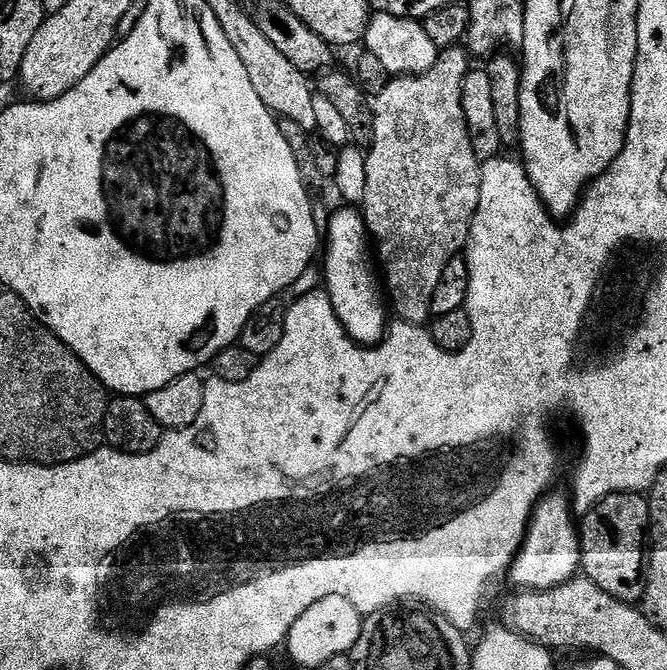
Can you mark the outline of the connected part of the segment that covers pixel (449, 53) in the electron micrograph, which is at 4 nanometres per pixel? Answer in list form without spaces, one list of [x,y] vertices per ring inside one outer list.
[[[463,47],[445,48],[430,70],[417,76],[389,79],[386,90],[375,93],[371,105],[374,138],[366,152],[366,194],[362,215],[369,237],[374,241],[374,252],[380,255],[382,284],[391,311],[395,315],[397,312],[408,326],[429,323],[438,278],[442,278],[446,262],[465,251],[476,220],[482,161],[474,154],[466,114],[462,110],[462,82],[470,71],[468,60],[469,53]]]

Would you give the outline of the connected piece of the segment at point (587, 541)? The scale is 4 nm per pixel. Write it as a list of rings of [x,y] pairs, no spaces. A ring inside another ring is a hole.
[[[612,492],[583,513],[578,524],[580,566],[598,590],[606,590],[624,604],[639,605],[646,590],[646,569],[650,537],[650,506],[647,495],[639,492]]]

